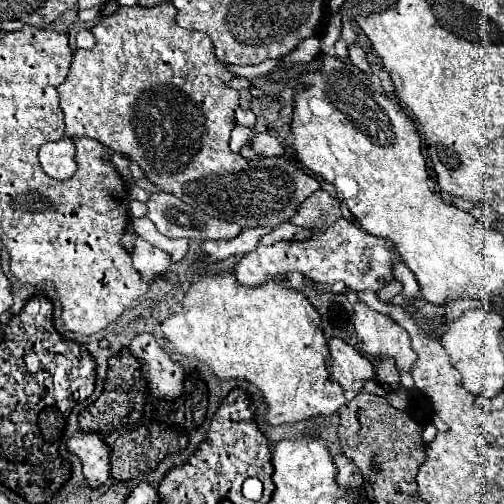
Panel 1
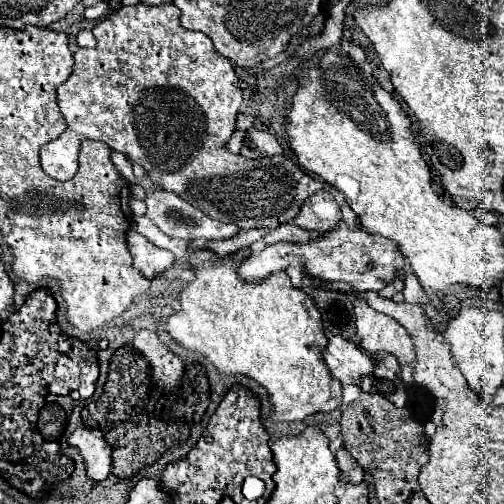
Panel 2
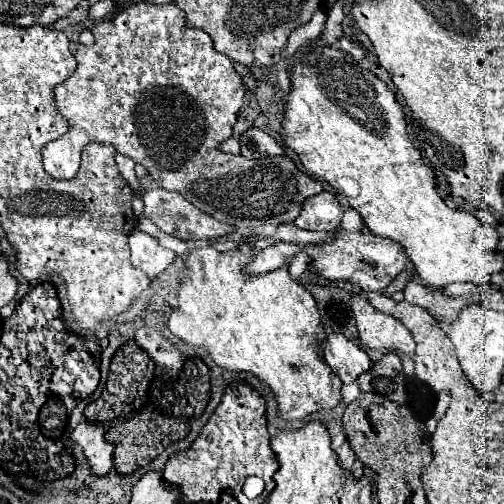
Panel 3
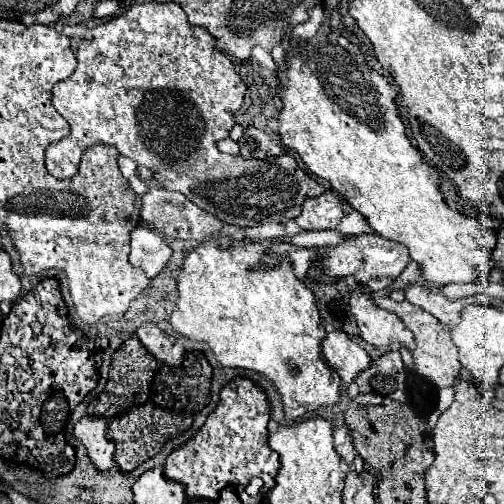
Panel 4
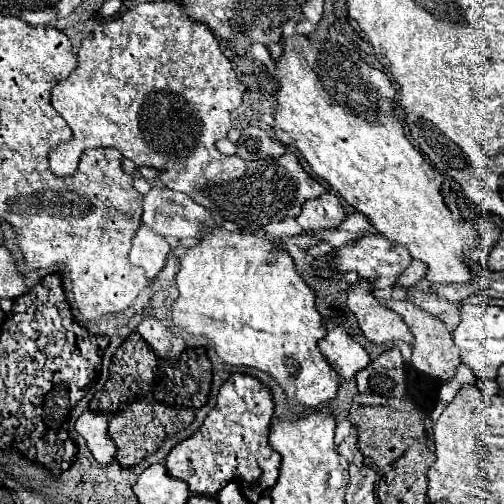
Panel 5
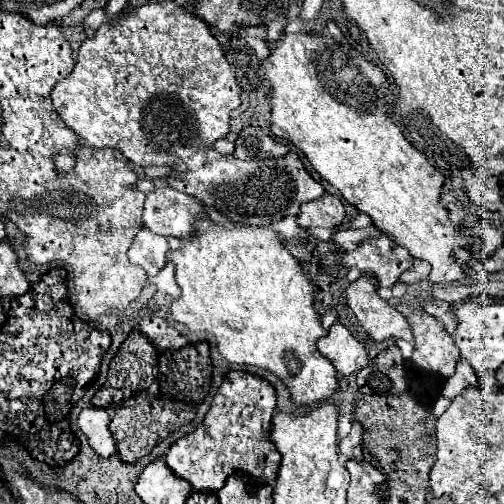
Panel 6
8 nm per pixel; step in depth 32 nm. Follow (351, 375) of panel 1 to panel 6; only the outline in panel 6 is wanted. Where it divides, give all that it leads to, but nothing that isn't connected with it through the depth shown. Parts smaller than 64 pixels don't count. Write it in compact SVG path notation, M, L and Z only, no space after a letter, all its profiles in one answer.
M332 324L328 334L318 340L318 350L342 376L350 376L368 364L366 348L342 324Z

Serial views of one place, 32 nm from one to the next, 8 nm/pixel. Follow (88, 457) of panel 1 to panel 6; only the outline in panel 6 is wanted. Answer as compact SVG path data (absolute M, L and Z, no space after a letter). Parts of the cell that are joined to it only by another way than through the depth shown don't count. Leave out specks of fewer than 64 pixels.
M94 406L84 408L76 422L76 426L86 434L88 444L92 446L96 456L104 460L116 454L116 442L108 430L108 424L110 424L110 414L104 408L94 408Z

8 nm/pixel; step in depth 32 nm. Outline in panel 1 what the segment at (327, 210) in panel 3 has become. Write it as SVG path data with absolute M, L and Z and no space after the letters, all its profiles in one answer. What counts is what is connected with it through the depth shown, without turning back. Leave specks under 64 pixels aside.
M316 190L300 204L300 210L296 212L296 216L292 216L292 224L302 228L322 228L326 224L332 224L340 216L342 212L338 208L338 200L324 190Z

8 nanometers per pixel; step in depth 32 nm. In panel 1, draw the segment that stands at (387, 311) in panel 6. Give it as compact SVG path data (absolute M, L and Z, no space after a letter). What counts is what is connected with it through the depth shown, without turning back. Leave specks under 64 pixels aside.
M354 304L354 330L358 338L358 350L366 356L394 358L398 372L410 372L416 354L410 348L408 332L398 326L390 316L370 310L366 304Z

